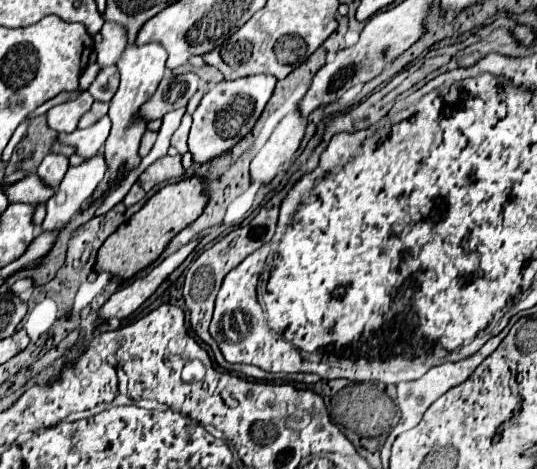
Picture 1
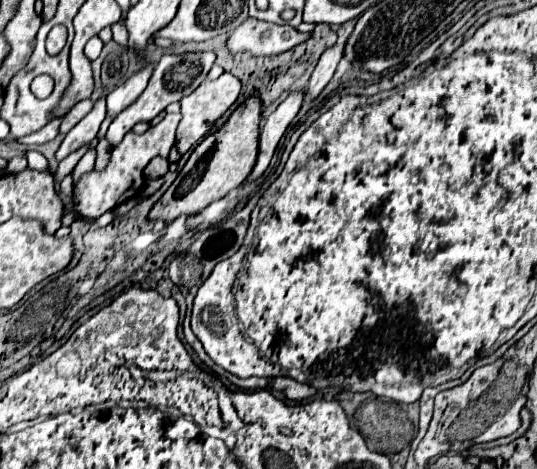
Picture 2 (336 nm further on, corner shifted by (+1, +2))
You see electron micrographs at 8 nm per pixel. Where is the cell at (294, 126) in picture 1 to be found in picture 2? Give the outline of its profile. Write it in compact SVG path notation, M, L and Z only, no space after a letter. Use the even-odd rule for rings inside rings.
M339 42L335 46L327 48L321 54L321 58L317 62L317 68L315 68L315 72L313 72L313 76L311 76L309 84L307 84L307 96L315 98L329 84L329 80L333 78L333 74L337 70L339 60L343 58L343 50L345 50L345 42Z

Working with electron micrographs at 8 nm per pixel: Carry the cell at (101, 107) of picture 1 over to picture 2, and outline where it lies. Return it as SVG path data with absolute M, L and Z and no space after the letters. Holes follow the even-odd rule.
M81 100L81 102L77 102L77 104L65 114L65 118L63 118L61 126L59 126L59 134L67 134L83 116L89 114L91 108L93 108L93 102L91 102L91 100Z

